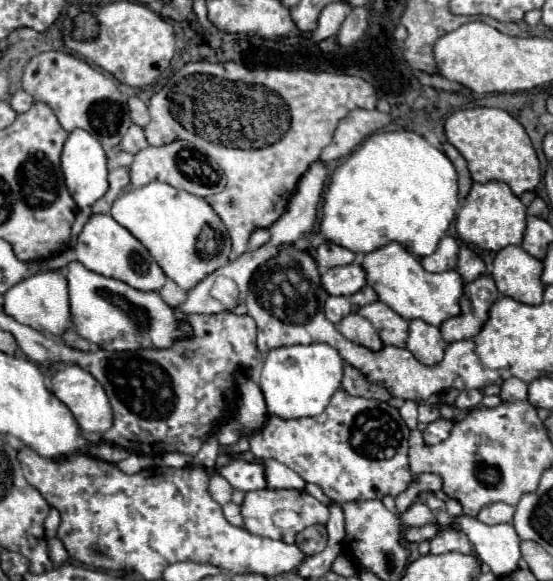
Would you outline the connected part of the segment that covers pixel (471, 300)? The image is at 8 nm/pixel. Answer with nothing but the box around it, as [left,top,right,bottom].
[440,274,498,342]

